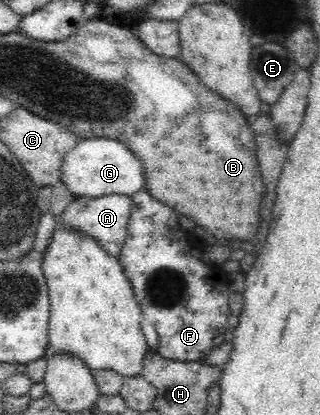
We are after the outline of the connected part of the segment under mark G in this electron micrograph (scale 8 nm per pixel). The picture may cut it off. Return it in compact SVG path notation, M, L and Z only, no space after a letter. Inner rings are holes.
M91 137L81 140L64 155L61 167L61 180L69 186L75 197L87 195L125 194L133 195L145 185L141 171L141 161L119 141L107 137Z

